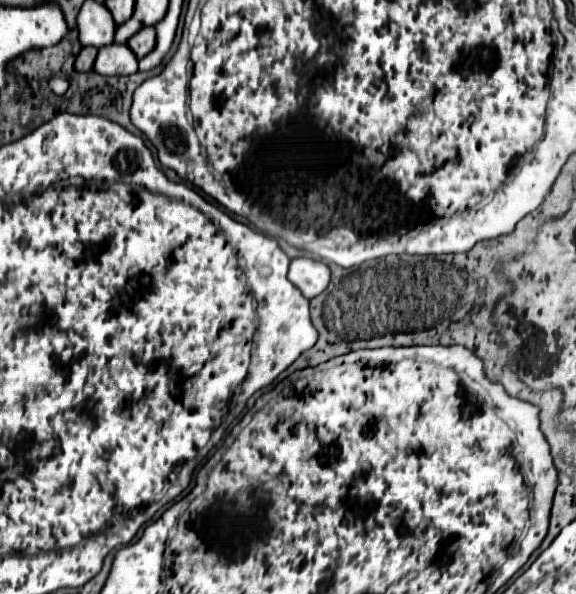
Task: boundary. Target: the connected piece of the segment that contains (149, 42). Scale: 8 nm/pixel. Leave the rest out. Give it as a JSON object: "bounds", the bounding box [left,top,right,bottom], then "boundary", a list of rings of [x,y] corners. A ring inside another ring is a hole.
{"bounds":[127,28,155,58],"boundary":[[[141,28],[141,32],[137,32],[137,36],[129,38],[127,46],[135,52],[137,58],[143,58],[155,46],[155,28]]]}

